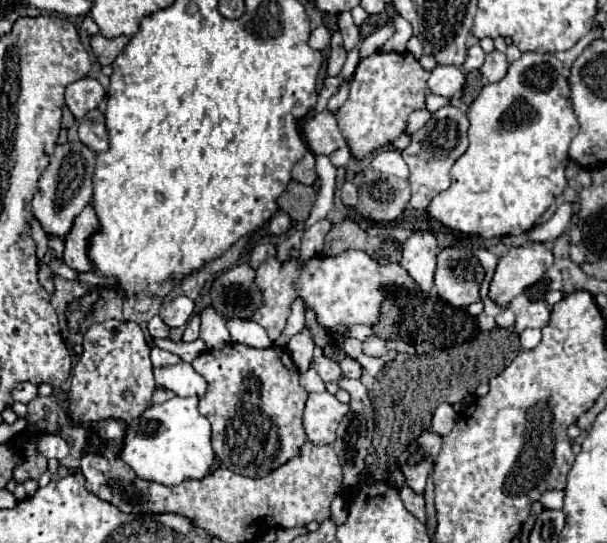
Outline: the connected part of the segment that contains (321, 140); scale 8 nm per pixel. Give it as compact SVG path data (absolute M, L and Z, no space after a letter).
M329 110L317 112L303 124L303 136L313 154L331 154L337 148L343 148L347 142L337 128L337 120Z

